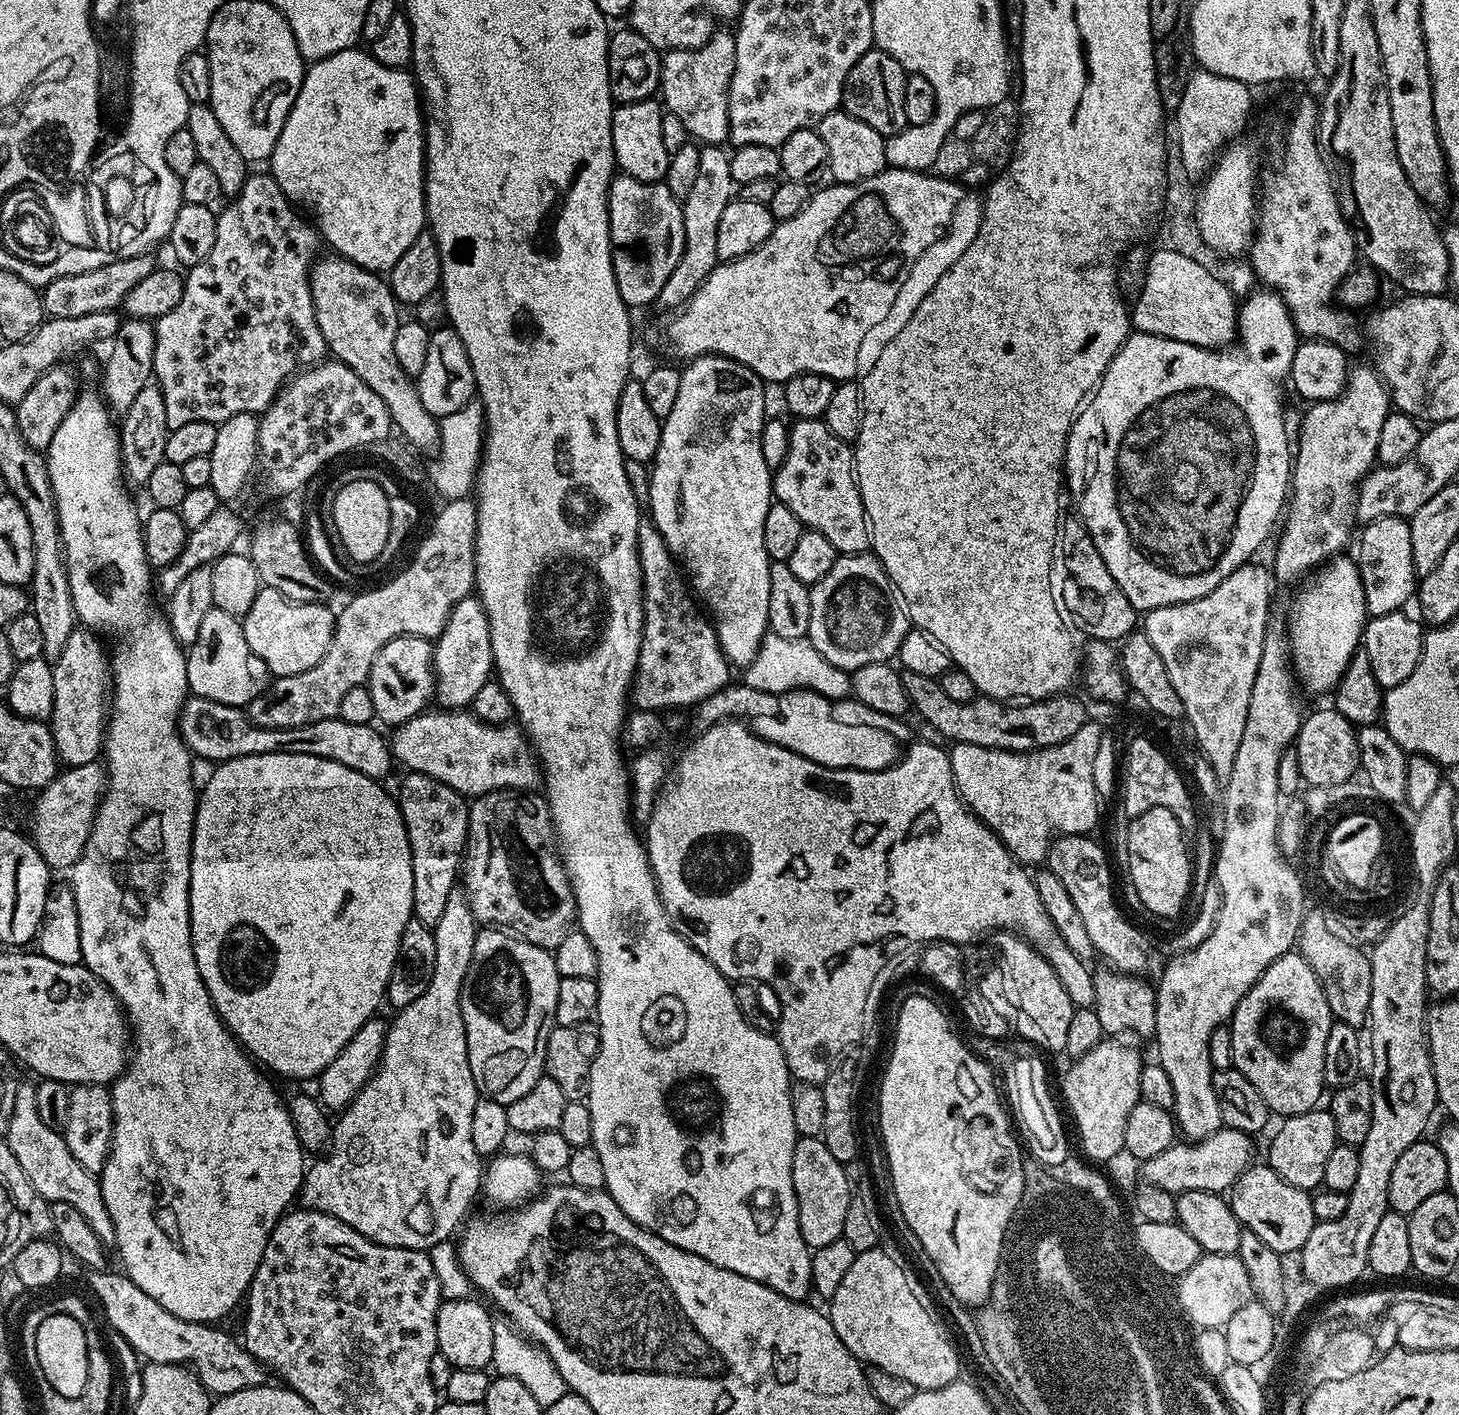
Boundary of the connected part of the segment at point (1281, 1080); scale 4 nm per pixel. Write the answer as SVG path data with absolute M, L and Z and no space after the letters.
M1293 950L1287 952L1282 958L1278 958L1270 967L1262 974L1262 978L1258 978L1258 982L1254 982L1254 986L1242 998L1242 1002L1238 1002L1238 1006L1234 1010L1230 1027L1232 1030L1232 1041L1234 1042L1234 1058L1232 1059L1232 1067L1240 1071L1243 1076L1250 1078L1250 1086L1254 1086L1254 1090L1258 1090L1258 1094L1262 1094L1262 1098L1266 1102L1269 1113L1280 1115L1280 1118L1289 1116L1297 1116L1303 1112L1313 1111L1317 1107L1316 1104L1320 1100L1320 1095L1326 1092L1324 1082L1324 1059L1326 1058L1326 1037L1330 1035L1334 1023L1334 1017L1330 1006L1326 1002L1326 994L1322 990L1322 986L1318 982L1318 978L1314 974L1314 970L1306 962L1306 958L1301 956L1299 951Z

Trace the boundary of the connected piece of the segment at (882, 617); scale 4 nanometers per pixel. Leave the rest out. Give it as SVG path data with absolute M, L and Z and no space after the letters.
M840 554L830 574L810 588L810 630L807 639L826 658L826 662L835 668L855 670L870 666L870 662L889 663L899 653L902 638L906 638L910 621L907 611L898 599L898 593L892 587L890 578L880 561L872 554Z

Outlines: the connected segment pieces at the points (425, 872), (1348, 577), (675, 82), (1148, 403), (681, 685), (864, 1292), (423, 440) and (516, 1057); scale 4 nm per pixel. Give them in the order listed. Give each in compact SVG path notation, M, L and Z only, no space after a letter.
M408 772L400 784L398 803L406 826L406 834L412 851L414 870L415 919L435 926L438 918L450 902L450 894L457 887L462 857L468 843L468 809L465 797L458 795L450 786L438 782L421 772Z
M1348 554L1334 556L1328 563L1320 565L1308 582L1309 584L1293 602L1292 614L1286 620L1288 643L1294 659L1294 672L1305 693L1306 691L1331 693L1342 678L1342 674L1346 674L1346 666L1350 666L1364 639L1364 625L1370 619L1366 606L1366 590L1362 586L1360 567Z
M728 30L716 31L700 48L665 51L660 62L663 107L682 121L693 141L704 146L720 146L728 140L728 95L730 78L734 74L736 37L731 31L724 31Z
M1271 290L1253 291L1239 305L1238 345L1244 352L1199 348L1186 342L1133 331L1118 354L1114 354L1110 366L1106 366L1104 377L1072 421L1068 448L1064 451L1063 471L1066 473L1067 495L1068 492L1072 495L1080 511L1077 512L1078 519L1086 526L1094 546L1098 546L1098 554L1102 554L1106 570L1110 570L1114 582L1118 582L1122 594L1126 594L1137 613L1147 614L1155 608L1190 602L1210 594L1210 590L1214 590L1222 578L1230 578L1238 566L1249 563L1255 557L1252 555L1267 542L1276 519L1277 524L1281 519L1290 496L1294 448L1288 445L1288 424L1284 421L1284 404L1280 401L1280 383L1289 379L1297 343L1298 333L1292 325L1288 307L1284 305L1282 297Z
M641 519L636 549L640 555L640 573L644 583L644 641L640 644L638 675L634 681L634 704L640 710L688 710L728 685L730 665L720 648L713 621L694 599L676 557L651 519Z
M883 1247L871 1248L865 1252L857 1252L850 1270L842 1278L838 1290L827 1301L826 1315L834 1326L838 1338L865 1366L881 1368L886 1374L894 1374L897 1378L906 1378L918 1390L941 1388L952 1384L961 1375L960 1356L952 1345L950 1337L944 1333L936 1316L920 1301L908 1272Z
M341 256L320 259L309 269L310 294L314 302L314 314L318 318L318 330L328 344L328 351L341 360L382 402L390 414L395 431L413 449L435 449L440 442L440 426L437 417L422 406L413 377L402 370L394 354L394 334L402 323L401 309L392 297L387 283L377 274L368 272Z
M495 926L477 931L470 970L466 974L460 995L460 1009L462 1022L466 1026L470 1070L474 1074L477 1089L487 1099L505 1106L510 1105L522 1098L522 1094L526 1094L526 1090L530 1090L530 1086L534 1086L534 1082L545 1075L546 1042L556 1027L559 985L556 957L549 949L534 946L521 936L514 936Z

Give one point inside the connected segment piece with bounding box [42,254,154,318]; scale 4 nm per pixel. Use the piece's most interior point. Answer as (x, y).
(102, 287)

